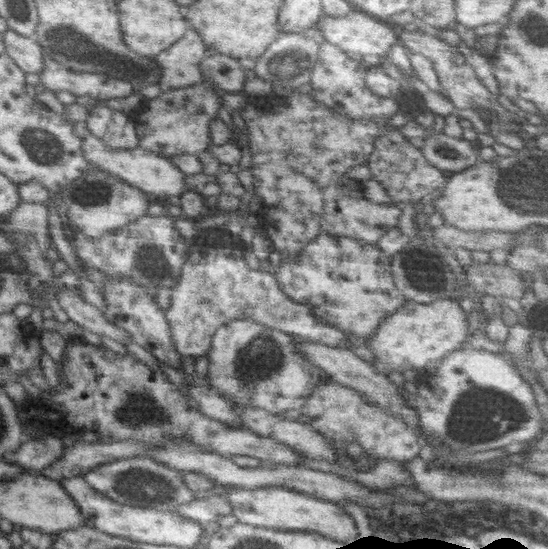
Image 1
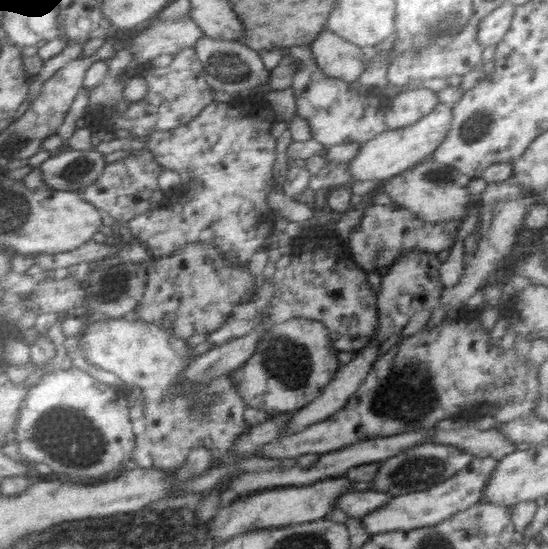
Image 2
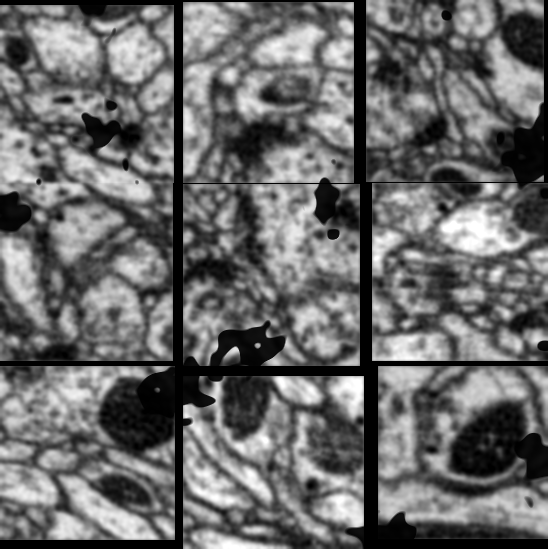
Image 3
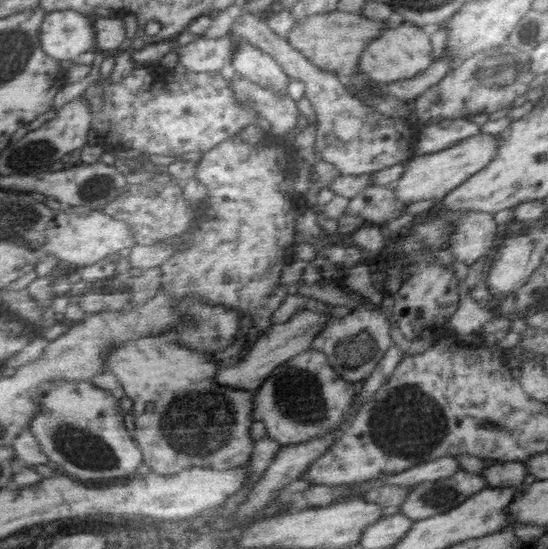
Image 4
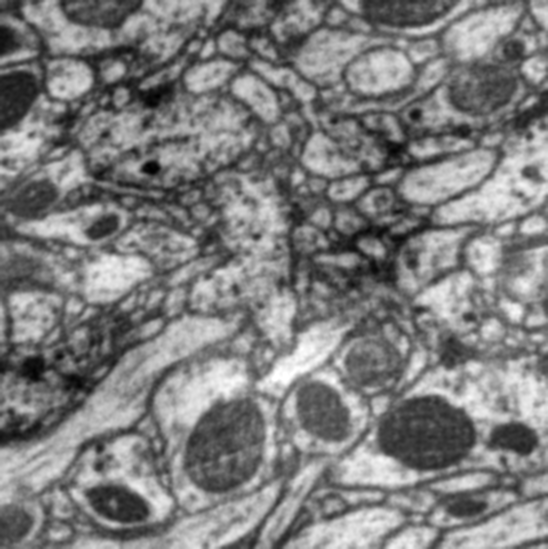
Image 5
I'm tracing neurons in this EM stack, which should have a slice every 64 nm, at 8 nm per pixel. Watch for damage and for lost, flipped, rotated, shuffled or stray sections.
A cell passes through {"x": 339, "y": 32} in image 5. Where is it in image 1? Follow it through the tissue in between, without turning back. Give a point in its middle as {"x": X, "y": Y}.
{"x": 241, "y": 23}

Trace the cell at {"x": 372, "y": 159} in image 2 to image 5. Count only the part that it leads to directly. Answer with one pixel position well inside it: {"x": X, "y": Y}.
{"x": 434, "y": 182}

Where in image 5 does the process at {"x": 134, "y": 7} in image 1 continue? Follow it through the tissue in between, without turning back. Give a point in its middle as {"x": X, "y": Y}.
{"x": 386, "y": 73}

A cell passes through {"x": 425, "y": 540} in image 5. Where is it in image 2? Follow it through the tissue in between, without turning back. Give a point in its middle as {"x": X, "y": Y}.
{"x": 359, "y": 504}

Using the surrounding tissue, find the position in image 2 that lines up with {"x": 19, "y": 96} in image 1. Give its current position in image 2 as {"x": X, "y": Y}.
{"x": 496, "y": 73}

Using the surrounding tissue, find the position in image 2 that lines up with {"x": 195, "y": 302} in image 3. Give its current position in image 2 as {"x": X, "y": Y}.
{"x": 335, "y": 280}

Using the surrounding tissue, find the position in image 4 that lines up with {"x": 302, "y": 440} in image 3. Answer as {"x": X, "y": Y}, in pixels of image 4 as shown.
{"x": 232, "y": 421}

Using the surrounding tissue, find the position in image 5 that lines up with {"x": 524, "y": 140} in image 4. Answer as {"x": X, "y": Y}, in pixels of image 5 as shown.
{"x": 510, "y": 157}

